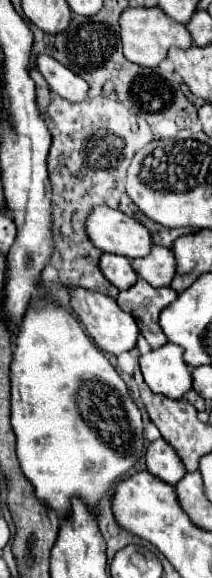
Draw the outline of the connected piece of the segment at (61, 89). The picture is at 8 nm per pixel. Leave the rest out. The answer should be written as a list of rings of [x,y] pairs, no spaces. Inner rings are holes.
[[[38,55],[36,69],[44,75],[52,93],[56,93],[72,103],[84,101],[88,97],[88,83],[82,77],[78,77],[76,73],[72,73],[70,69],[66,69],[64,65],[60,65],[56,59],[52,59],[48,55]]]

